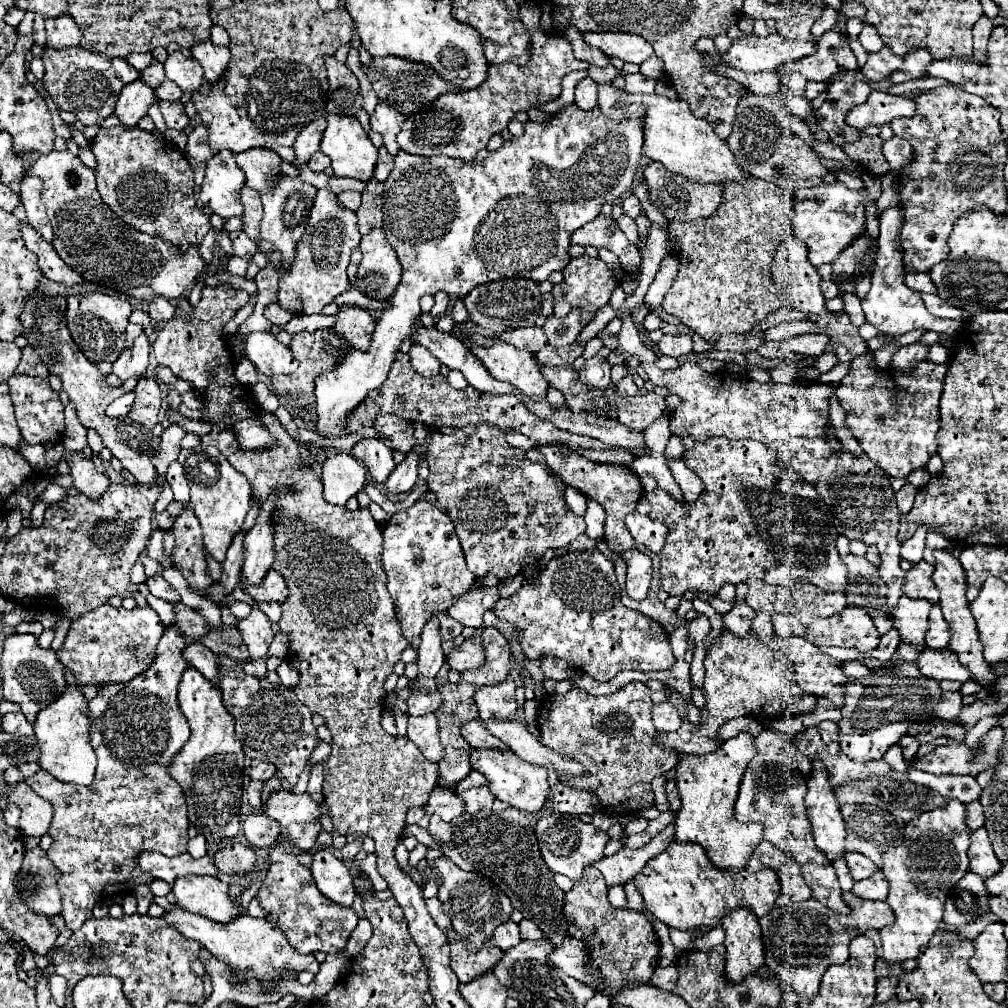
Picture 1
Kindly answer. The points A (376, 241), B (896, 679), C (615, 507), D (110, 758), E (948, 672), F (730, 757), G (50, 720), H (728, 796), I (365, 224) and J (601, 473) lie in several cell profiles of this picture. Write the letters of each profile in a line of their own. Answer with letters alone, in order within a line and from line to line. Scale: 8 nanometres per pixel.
A
B
C J
D
E
F H
G
I

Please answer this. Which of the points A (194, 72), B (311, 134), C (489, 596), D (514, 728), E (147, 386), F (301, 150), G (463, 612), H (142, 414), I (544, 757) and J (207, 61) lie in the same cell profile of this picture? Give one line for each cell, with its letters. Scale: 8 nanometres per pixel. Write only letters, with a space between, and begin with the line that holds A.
A
B F
C G
D I
E H
J

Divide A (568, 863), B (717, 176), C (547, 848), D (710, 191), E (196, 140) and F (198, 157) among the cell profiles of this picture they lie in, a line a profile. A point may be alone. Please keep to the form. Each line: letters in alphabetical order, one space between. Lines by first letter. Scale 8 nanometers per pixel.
A C
B
D
E F

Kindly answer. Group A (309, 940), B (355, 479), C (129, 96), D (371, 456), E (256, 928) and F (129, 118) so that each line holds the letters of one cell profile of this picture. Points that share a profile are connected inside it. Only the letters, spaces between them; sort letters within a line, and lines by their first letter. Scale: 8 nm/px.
A
B
C F
D
E

